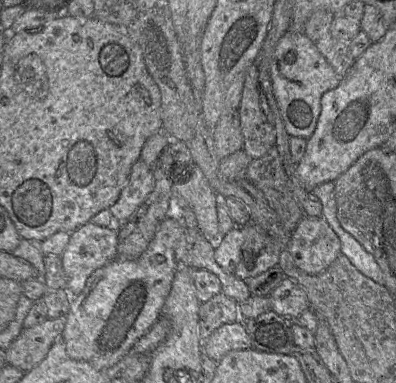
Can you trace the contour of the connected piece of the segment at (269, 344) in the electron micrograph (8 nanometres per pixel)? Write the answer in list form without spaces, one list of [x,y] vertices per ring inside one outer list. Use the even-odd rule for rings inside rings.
[[[269,310],[254,319],[243,320],[252,348],[271,354],[290,354],[294,346],[292,325],[295,320]]]

